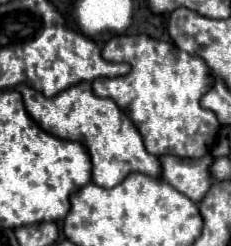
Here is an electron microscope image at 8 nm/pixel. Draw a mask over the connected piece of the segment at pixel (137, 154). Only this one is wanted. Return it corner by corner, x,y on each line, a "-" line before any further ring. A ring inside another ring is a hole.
81,82
53,98
45,98
41,92
29,86
17,86
29,106
29,116
49,134
79,142
91,156
91,180
101,188
113,188
131,172
141,172
151,178
161,178
161,160
147,152
143,138
135,124
111,102
109,98
99,98
91,94
91,84

